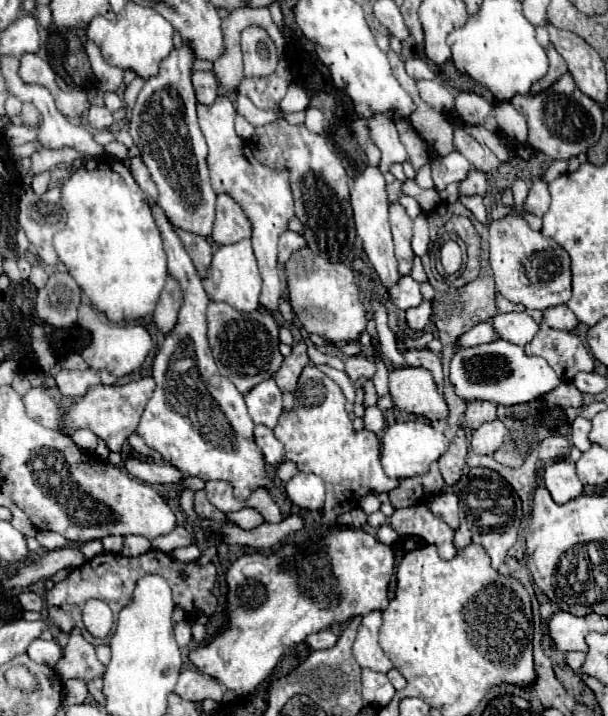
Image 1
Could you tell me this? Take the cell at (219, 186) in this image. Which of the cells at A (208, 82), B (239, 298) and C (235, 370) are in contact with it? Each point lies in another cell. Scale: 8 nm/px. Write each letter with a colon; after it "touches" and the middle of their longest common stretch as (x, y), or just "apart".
A: touches (210, 103)
B: touches (258, 272)
C: touches (267, 310)

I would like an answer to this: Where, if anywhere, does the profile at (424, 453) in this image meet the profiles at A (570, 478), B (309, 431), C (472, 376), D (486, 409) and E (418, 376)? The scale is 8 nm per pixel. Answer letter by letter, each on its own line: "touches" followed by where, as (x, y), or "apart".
A: apart
B: touches (380, 461)
C: apart
D: apart
E: touches (425, 419)

